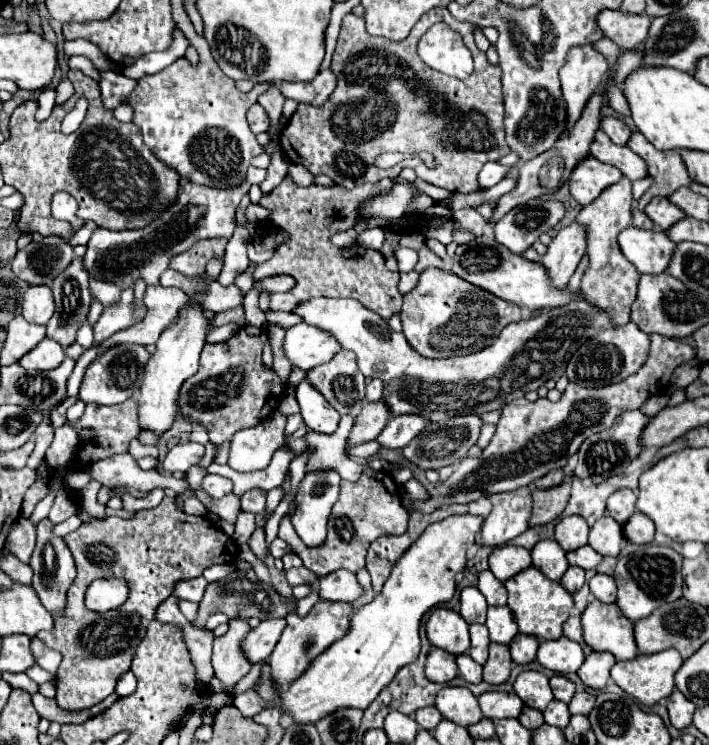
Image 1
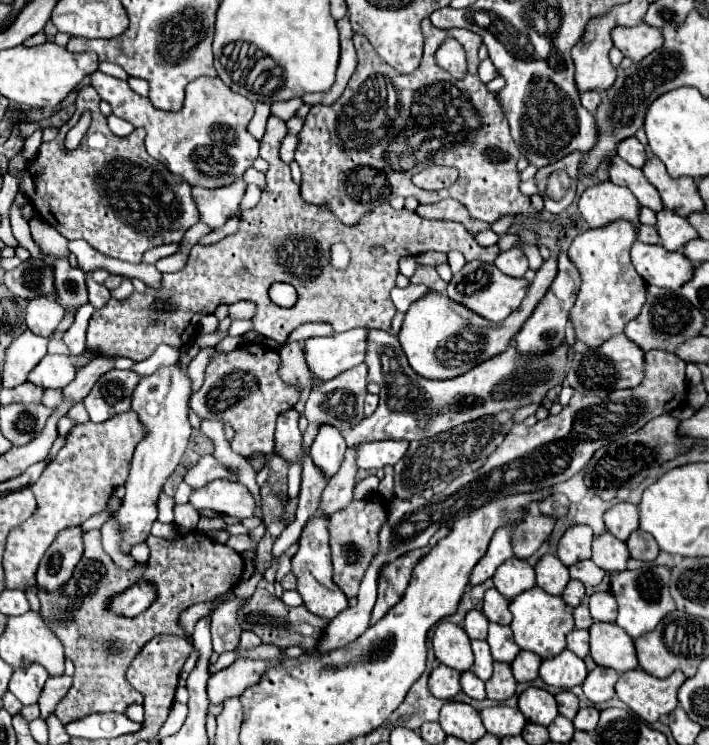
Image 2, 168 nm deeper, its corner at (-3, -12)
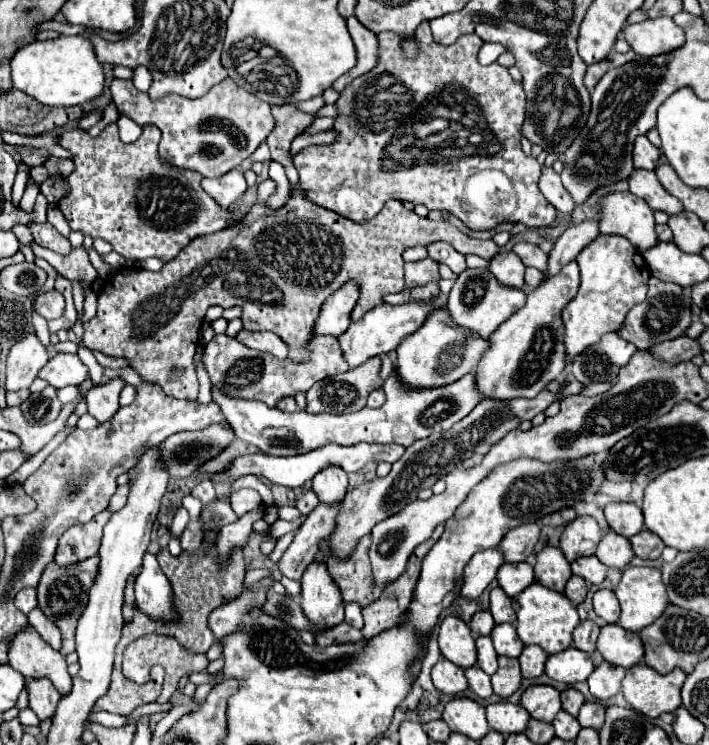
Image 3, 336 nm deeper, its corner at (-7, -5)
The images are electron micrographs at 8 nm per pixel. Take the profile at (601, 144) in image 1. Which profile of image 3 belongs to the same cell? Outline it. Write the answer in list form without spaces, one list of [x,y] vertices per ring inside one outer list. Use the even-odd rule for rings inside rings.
[[[633,169],[633,173],[629,175],[629,191],[639,197],[645,199],[649,203],[651,209],[655,211],[665,211],[667,215],[675,215],[683,211],[683,205],[679,199],[671,197],[663,185],[657,181],[653,171],[643,171],[643,169]]]

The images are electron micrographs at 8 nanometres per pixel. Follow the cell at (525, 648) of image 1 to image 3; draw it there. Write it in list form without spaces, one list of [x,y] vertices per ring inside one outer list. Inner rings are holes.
[[[527,645],[523,649],[523,653],[519,655],[523,677],[539,677],[545,669],[547,657],[549,655],[543,653],[543,649],[539,649],[539,645]]]

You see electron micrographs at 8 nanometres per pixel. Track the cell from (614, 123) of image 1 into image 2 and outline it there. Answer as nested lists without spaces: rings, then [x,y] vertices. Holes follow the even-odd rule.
[[[635,136],[623,140],[623,142],[619,144],[617,152],[619,152],[619,156],[621,156],[625,162],[629,162],[629,164],[635,166],[635,168],[643,168],[643,164],[647,162],[645,146],[643,146]]]

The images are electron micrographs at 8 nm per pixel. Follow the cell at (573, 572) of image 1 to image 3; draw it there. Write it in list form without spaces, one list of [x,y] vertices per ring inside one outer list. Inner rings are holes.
[[[573,575],[573,577],[567,581],[565,595],[567,595],[575,605],[583,603],[583,599],[585,599],[585,595],[587,595],[587,583],[585,583],[581,577]]]

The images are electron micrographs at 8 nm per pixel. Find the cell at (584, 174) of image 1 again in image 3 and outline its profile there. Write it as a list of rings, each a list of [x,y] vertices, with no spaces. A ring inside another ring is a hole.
[[[609,193],[599,199],[599,231],[627,237],[637,251],[657,243],[653,209],[633,193]]]

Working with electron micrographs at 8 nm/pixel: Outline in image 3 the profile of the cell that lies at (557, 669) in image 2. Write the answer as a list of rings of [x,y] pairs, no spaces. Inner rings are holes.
[[[569,647],[557,655],[549,655],[545,663],[545,673],[561,683],[573,685],[577,681],[587,681],[593,671],[593,663],[589,653],[579,651],[577,647]]]

